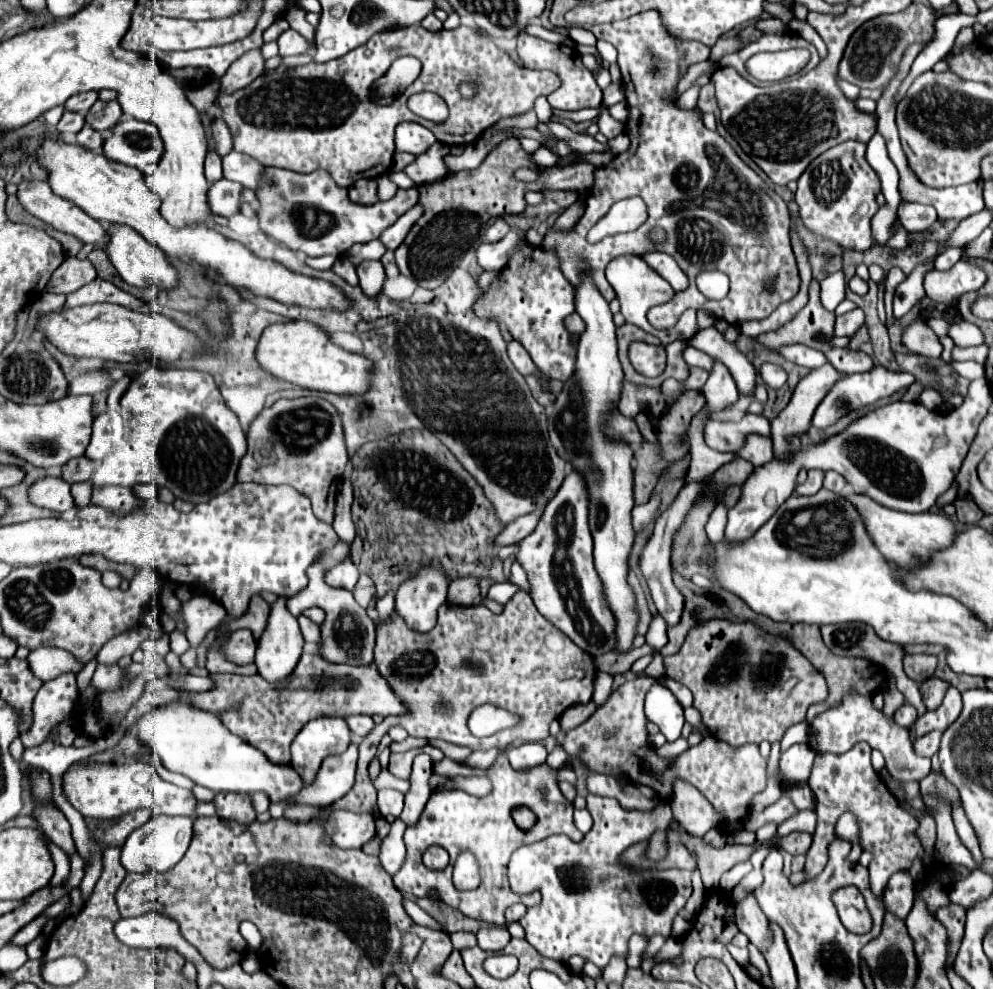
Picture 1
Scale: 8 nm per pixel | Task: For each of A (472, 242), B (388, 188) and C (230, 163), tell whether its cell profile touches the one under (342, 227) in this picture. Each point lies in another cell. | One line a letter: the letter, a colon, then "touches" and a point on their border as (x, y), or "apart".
A: touches (419, 194)
B: touches (389, 198)
C: touches (265, 183)

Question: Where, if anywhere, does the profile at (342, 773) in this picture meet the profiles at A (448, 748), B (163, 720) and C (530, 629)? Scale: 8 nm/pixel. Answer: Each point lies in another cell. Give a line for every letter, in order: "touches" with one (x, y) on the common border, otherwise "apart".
A: apart
B: touches (298, 792)
C: touches (356, 765)

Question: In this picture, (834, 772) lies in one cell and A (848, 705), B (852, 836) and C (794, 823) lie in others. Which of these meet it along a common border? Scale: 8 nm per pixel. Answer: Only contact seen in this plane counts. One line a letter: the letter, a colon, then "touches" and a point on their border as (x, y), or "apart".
A: touches (847, 750)
B: touches (857, 825)
C: touches (816, 821)

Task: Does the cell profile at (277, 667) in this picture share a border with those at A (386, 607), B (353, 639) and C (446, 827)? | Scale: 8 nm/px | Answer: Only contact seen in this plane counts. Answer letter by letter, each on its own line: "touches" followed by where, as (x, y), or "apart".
A: apart
B: touches (289, 610)
C: apart

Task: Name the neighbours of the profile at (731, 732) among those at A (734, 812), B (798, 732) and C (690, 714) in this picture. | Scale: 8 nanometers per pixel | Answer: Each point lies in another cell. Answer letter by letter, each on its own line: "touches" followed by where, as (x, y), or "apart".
A: touches (731, 746)
B: touches (791, 726)
C: touches (701, 718)

